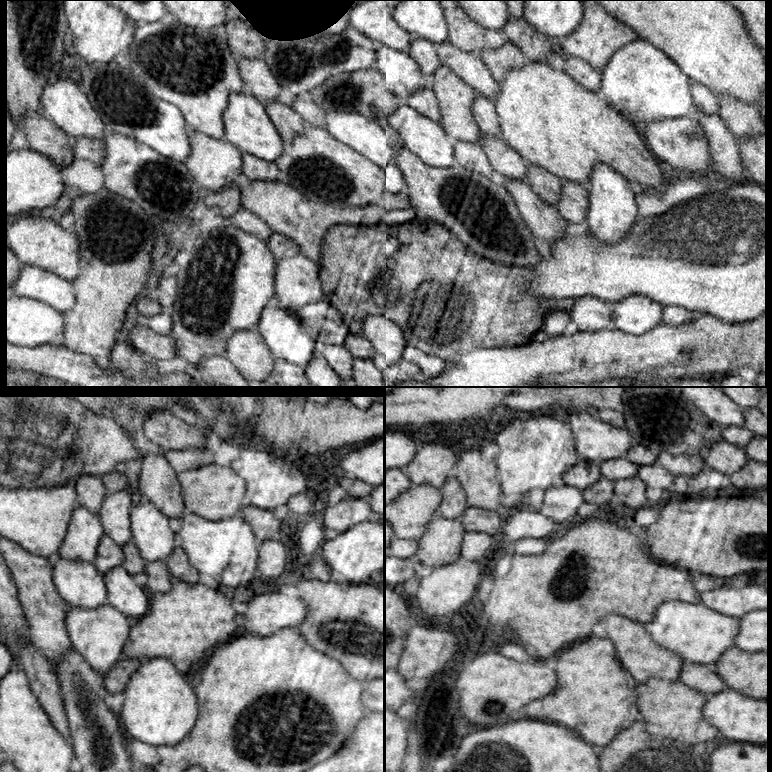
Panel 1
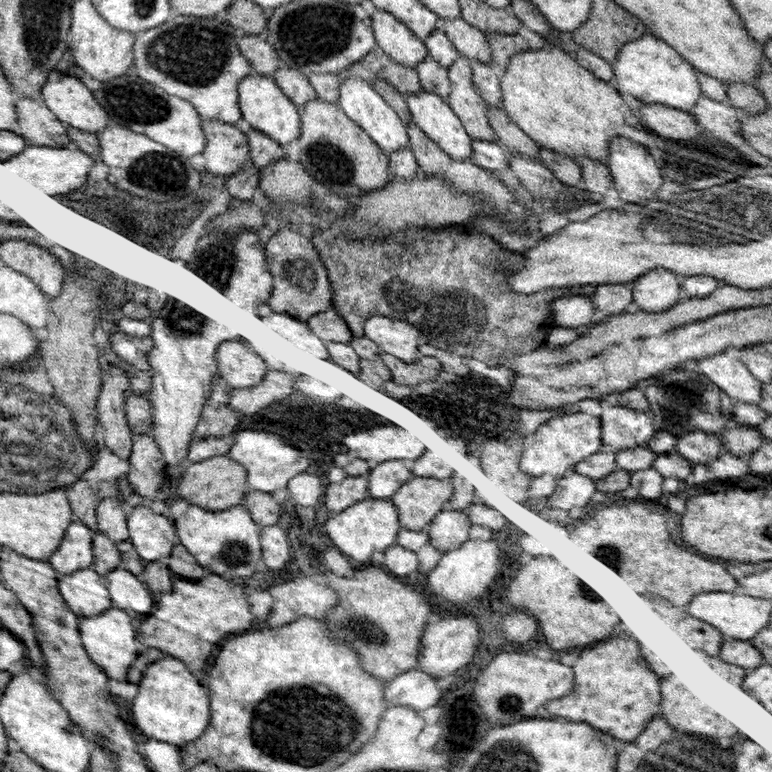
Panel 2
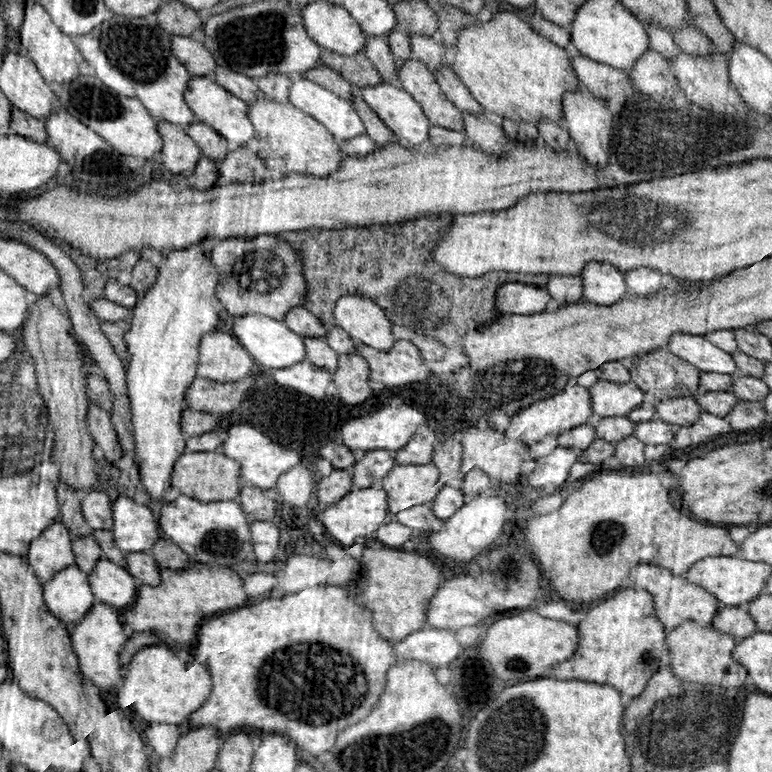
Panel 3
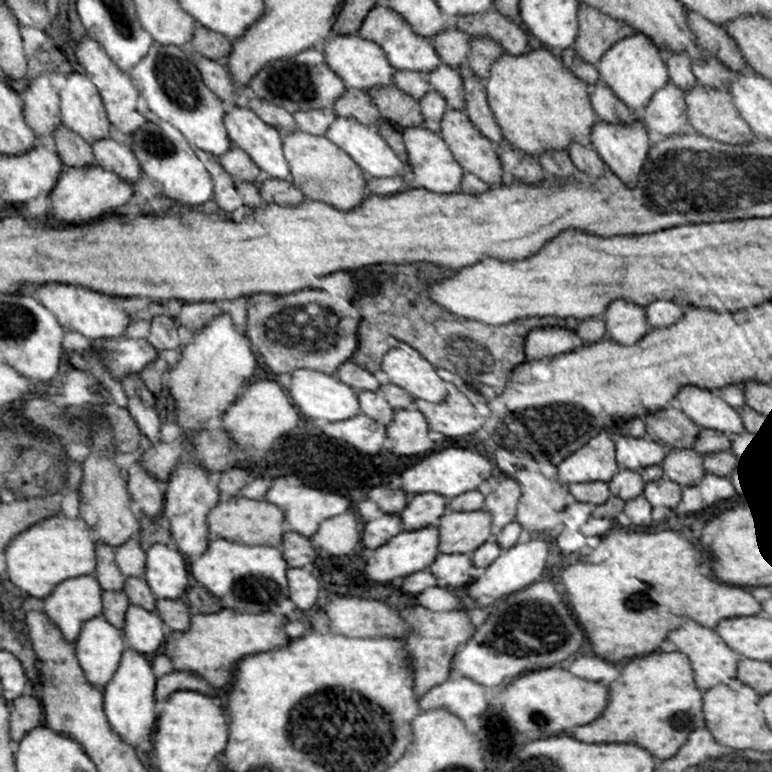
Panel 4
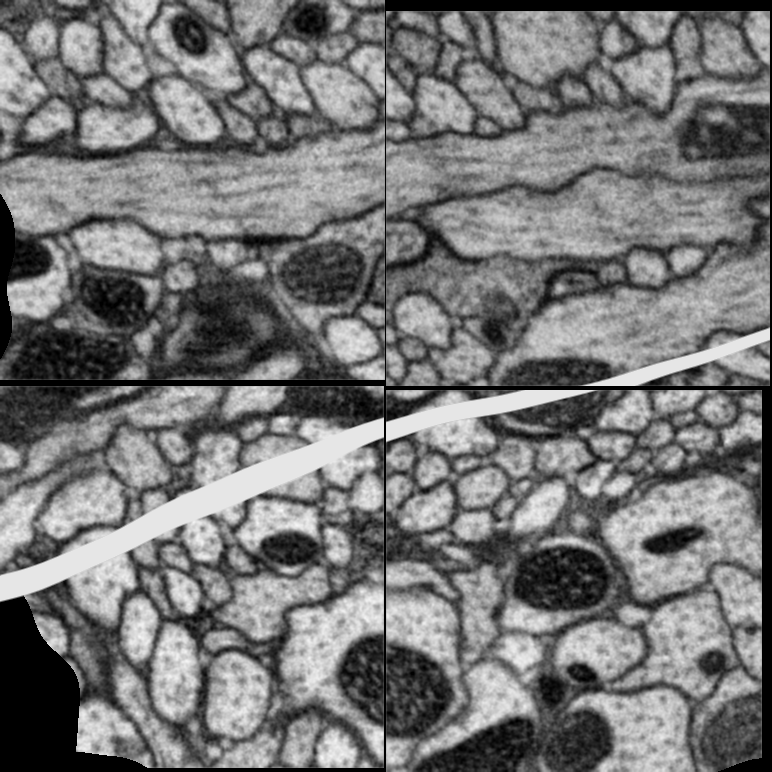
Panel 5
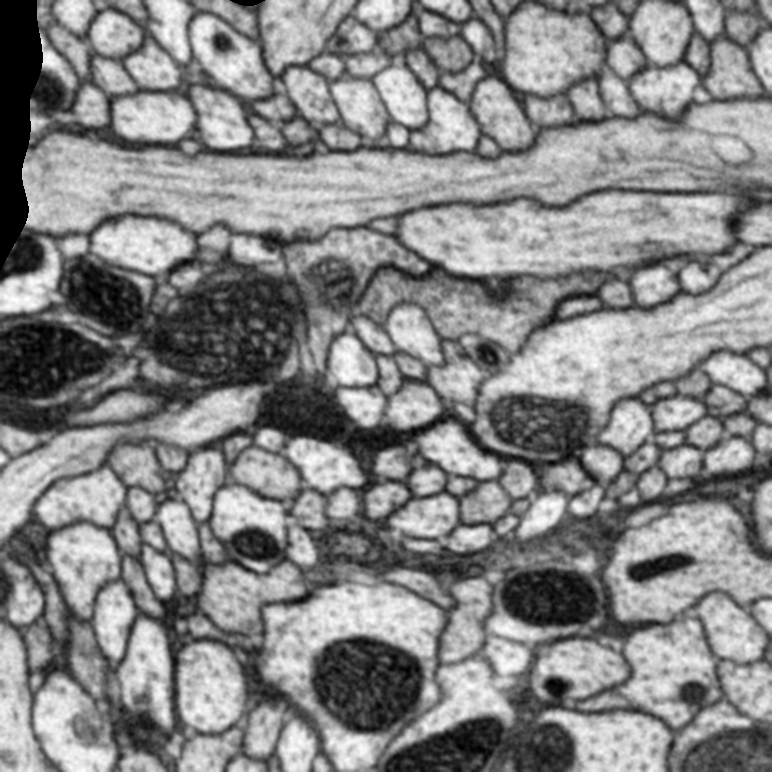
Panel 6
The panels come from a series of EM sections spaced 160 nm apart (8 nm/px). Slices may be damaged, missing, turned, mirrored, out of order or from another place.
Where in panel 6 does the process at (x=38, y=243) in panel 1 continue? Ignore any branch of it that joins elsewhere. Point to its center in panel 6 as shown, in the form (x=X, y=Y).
(x=156, y=248)

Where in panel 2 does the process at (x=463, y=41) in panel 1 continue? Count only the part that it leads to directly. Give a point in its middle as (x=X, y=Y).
(x=487, y=19)

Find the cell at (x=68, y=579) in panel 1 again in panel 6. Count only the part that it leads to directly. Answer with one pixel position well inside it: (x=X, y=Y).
(x=115, y=611)

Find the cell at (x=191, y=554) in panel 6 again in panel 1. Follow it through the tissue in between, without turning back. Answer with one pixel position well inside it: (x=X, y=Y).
(x=151, y=534)

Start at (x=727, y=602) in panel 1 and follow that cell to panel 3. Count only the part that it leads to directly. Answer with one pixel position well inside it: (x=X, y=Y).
(x=769, y=545)

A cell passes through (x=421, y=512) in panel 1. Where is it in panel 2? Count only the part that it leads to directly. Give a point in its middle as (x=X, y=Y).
(x=420, y=503)

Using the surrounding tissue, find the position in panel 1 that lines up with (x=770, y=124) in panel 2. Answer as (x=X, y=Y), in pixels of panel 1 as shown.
(x=759, y=127)

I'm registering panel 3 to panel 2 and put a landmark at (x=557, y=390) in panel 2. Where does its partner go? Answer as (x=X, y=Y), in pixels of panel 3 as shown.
(x=520, y=374)

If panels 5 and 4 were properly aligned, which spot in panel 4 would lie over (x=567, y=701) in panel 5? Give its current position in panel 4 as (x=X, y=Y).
(x=532, y=744)

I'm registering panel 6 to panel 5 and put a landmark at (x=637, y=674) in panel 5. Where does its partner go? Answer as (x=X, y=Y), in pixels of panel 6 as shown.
(x=603, y=698)

